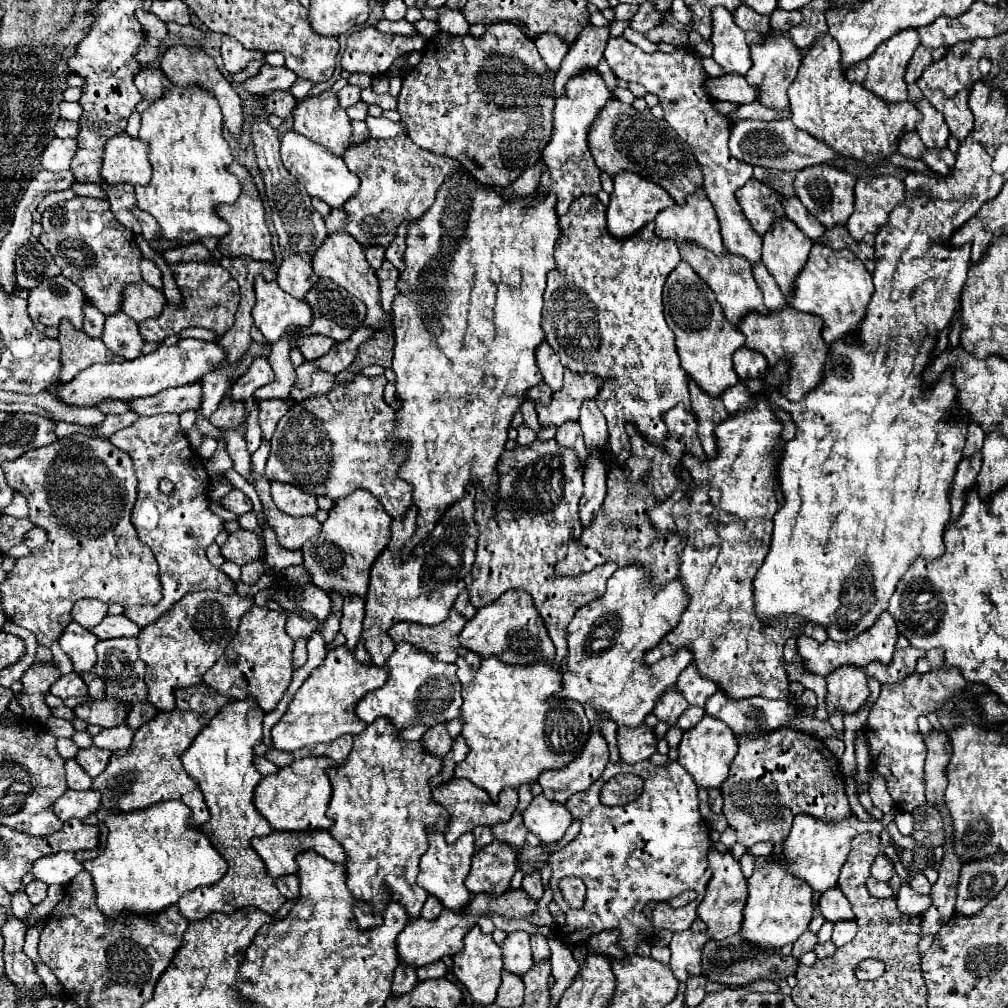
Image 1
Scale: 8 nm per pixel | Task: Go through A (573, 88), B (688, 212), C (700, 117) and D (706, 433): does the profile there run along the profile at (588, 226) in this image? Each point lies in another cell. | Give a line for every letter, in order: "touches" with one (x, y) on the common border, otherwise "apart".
A: touches (574, 200)
B: touches (661, 238)
C: apart
D: touches (689, 396)

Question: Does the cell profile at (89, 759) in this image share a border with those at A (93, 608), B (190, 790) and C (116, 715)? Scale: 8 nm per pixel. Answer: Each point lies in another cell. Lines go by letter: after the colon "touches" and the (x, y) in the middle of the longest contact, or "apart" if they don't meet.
A: apart
B: touches (105, 768)
C: apart

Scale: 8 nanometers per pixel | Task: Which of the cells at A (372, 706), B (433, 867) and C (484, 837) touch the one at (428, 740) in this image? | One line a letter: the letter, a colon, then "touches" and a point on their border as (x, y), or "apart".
A: touches (437, 725)
B: apart
C: apart

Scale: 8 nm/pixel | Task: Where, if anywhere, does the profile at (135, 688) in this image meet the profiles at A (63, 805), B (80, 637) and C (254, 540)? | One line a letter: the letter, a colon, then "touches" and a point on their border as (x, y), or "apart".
A: apart
B: touches (96, 655)
C: apart

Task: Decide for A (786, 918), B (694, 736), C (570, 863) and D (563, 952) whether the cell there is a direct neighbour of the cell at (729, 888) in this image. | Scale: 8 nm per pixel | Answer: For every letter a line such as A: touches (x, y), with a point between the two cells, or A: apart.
A: touches (744, 906)
B: apart
C: touches (706, 883)
D: apart

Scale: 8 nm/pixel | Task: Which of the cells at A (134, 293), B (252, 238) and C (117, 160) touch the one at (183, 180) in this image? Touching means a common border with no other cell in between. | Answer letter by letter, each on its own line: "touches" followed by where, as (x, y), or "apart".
A: apart
B: touches (229, 202)
C: touches (149, 163)

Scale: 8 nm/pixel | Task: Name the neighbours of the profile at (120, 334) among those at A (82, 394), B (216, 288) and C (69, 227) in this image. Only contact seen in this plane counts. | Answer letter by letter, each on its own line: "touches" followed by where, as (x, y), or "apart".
A: touches (133, 358)
B: touches (140, 333)
C: touches (113, 312)

